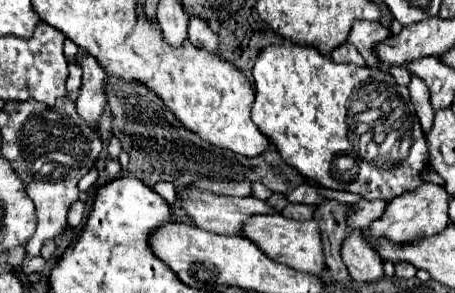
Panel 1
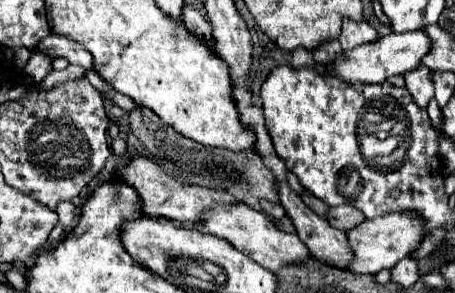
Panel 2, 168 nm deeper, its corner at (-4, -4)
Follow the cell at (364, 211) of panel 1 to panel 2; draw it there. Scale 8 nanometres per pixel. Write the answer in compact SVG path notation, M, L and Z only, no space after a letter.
M336 206L336 208L330 208L330 210L328 210L326 220L328 220L330 226L334 226L334 228L346 232L346 230L358 226L360 222L364 222L364 216L362 216L360 212L356 212L356 208Z

